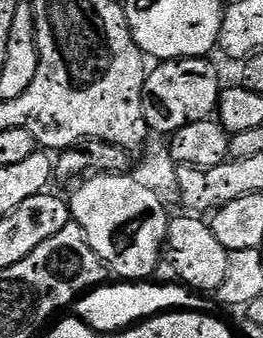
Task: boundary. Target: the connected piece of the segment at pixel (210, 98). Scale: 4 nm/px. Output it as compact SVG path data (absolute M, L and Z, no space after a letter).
M210 58L169 59L152 66L143 86L143 112L148 128L160 131L164 137L179 131L185 125L210 119L219 105L221 86L219 71Z

